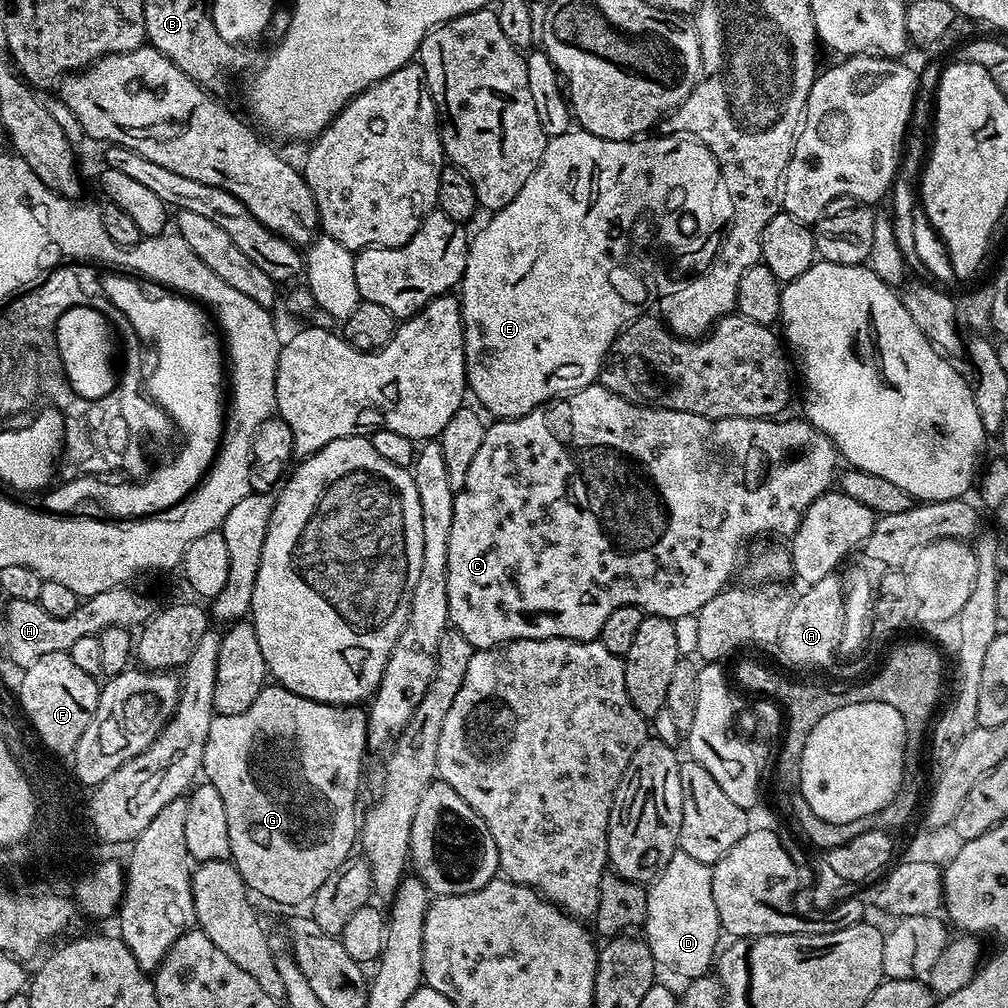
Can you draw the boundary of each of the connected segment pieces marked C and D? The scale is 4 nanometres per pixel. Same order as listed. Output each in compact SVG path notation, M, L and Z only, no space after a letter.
M597 382L588 384L584 388L579 388L576 392L570 392L566 396L561 396L547 404L539 404L534 410L530 410L524 416L515 416L512 420L493 419L485 427L482 447L479 448L474 462L470 462L470 470L466 474L466 482L454 498L454 522L450 522L450 544L446 549L446 602L448 603L448 623L456 628L470 642L474 650L481 648L497 648L499 644L509 644L512 640L545 640L546 638L566 638L567 640L595 640L599 637L602 630L602 622L610 618L614 610L622 606L638 606L649 616L661 616L667 620L677 620L683 616L695 616L714 594L723 592L729 587L732 575L736 572L736 563L740 560L740 551L751 542L755 536L768 538L773 532L773 537L788 538L796 531L797 526L802 522L810 502L814 502L822 493L829 491L833 487L834 481L838 476L838 453L832 439L822 430L818 430L806 418L800 420L784 420L785 418L765 418L762 420L747 420L746 418L722 418L721 420L711 420L698 414L689 412L679 412L669 408L654 408L642 404L631 404L626 398L614 394L609 388Z
M677 850L670 858L670 862L666 862L663 870L656 875L656 879L647 885L647 890L646 918L642 925L642 932L656 963L670 966L671 969L684 974L688 980L697 980L700 976L709 975L718 956L716 943L719 942L720 936L722 937L718 906L714 906L711 867L698 862L698 858L690 858L690 854Z

